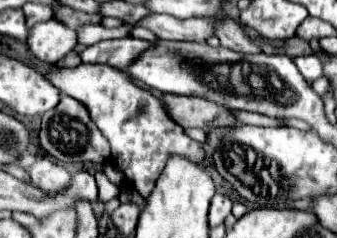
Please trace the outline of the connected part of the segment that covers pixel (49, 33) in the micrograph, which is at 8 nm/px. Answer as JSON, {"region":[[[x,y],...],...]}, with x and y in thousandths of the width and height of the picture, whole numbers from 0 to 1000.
{"region":[[[166,80],[113,97],[83,139],[89,214],[131,265],[172,265],[226,197],[226,181],[226,130]]]}

